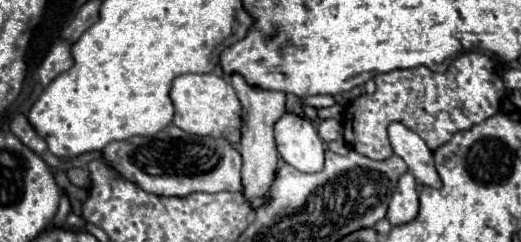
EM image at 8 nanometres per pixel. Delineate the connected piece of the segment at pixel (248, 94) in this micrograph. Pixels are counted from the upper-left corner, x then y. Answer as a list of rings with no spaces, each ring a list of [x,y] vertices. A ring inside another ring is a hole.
[[[233,74],[231,84],[243,104],[243,130],[241,130],[241,146],[239,152],[243,156],[243,192],[245,198],[253,204],[253,208],[259,208],[265,202],[265,196],[269,192],[269,184],[273,182],[275,168],[277,168],[277,148],[273,140],[273,126],[275,122],[285,114],[285,94],[283,92],[261,92],[257,88],[249,88],[241,76]]]

